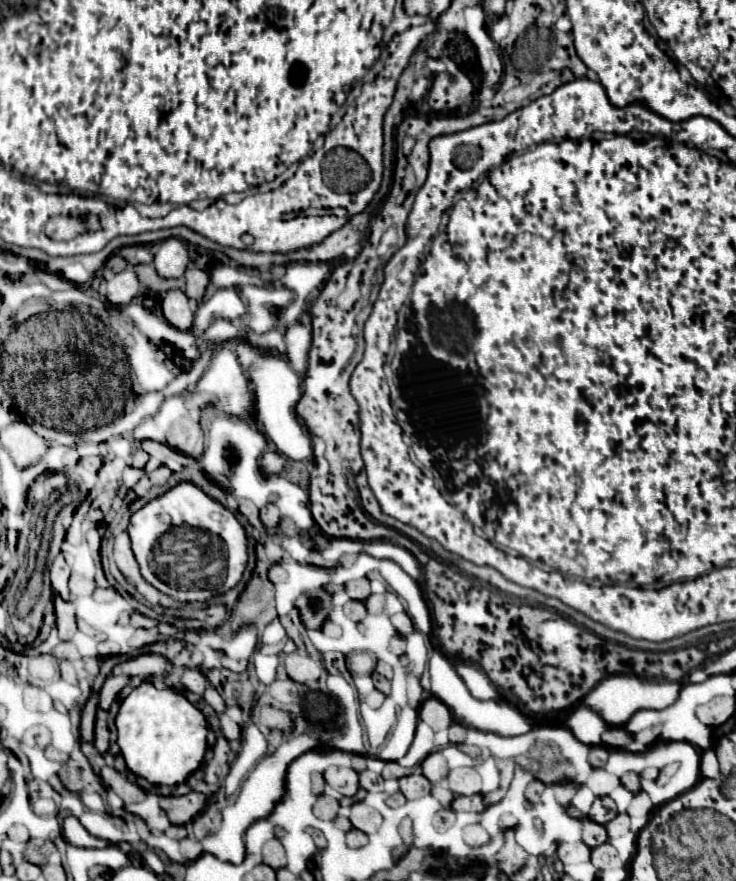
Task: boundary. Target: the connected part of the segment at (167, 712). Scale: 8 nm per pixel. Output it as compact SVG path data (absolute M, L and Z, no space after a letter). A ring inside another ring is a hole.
M143 682L121 702L115 724L119 730L117 744L127 768L151 784L185 784L205 758L207 720L201 710L171 688L157 690L151 682Z

